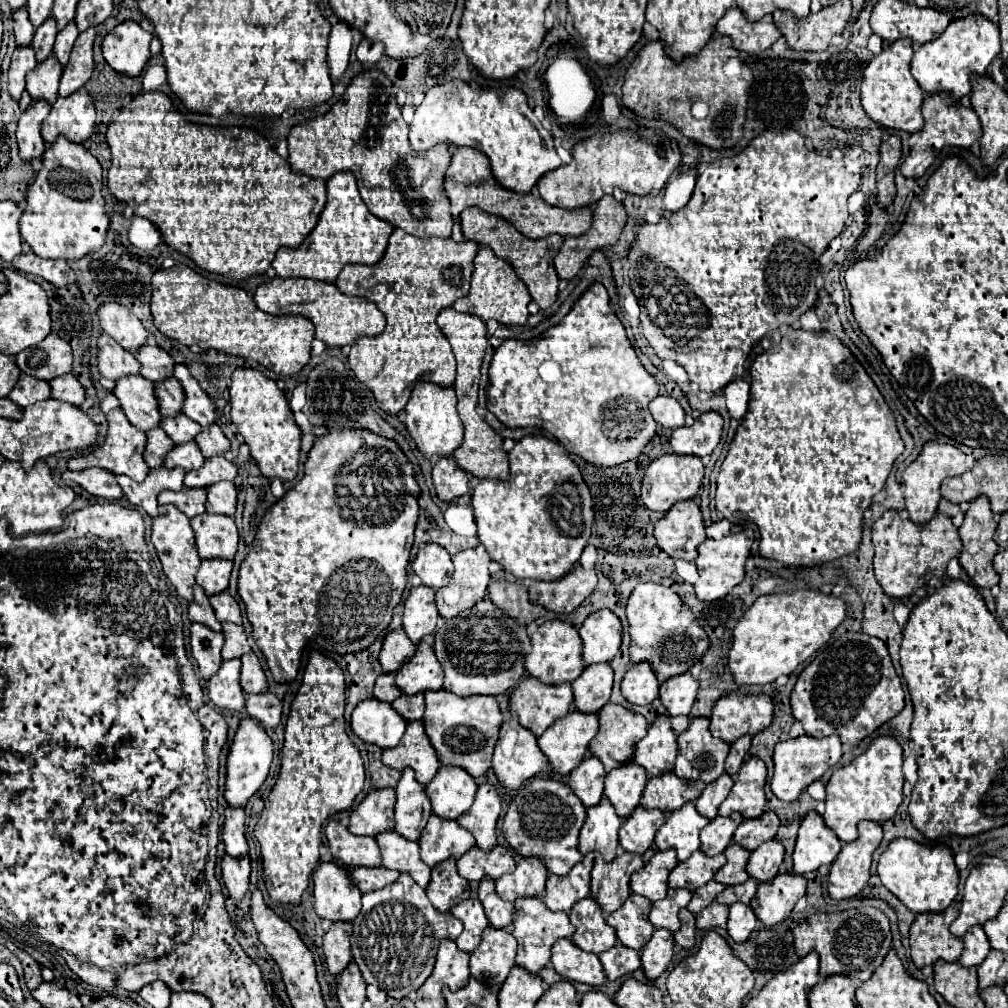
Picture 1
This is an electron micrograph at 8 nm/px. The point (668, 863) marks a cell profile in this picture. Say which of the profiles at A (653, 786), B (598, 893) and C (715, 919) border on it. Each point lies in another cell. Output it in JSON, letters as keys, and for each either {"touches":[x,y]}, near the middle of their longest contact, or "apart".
{"A":"apart","B":{"touches":[632,876]},"C":"apart"}

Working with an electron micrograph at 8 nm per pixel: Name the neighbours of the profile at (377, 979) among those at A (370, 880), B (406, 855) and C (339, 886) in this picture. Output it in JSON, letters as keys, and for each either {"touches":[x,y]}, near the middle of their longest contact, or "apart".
{"A":{"touches":[383,887]},"B":{"touches":[413,880]},"C":{"touches":[360,908]}}

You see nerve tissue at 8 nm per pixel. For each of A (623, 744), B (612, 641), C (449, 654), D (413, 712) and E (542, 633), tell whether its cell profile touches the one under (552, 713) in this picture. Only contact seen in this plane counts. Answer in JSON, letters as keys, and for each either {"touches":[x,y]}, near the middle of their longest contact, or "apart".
{"A":"apart","B":"apart","C":{"touches":[515,684]},"D":"apart","E":{"touches":[546,683]}}

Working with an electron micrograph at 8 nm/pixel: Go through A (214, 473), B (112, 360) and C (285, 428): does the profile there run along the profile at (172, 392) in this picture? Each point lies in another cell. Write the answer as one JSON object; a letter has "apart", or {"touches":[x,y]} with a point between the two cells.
{"A":"apart","B":"apart","C":"apart"}

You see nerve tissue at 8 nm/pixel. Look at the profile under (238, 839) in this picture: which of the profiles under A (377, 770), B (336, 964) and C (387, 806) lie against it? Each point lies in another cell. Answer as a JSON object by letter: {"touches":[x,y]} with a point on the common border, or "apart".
{"A":"apart","B":"apart","C":"apart"}

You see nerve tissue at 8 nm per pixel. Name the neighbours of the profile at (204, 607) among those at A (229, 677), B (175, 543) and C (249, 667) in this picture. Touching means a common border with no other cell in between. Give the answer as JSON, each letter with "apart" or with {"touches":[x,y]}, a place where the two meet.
{"A":"apart","B":{"touches":[192,592]},"C":"apart"}

